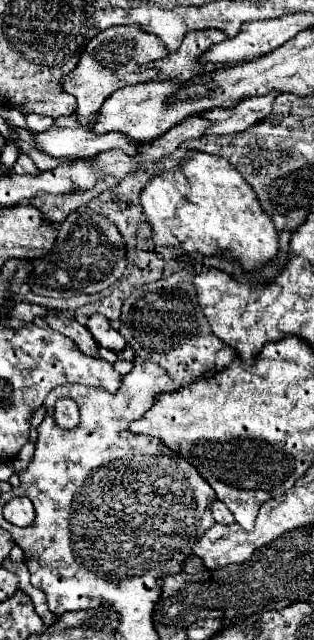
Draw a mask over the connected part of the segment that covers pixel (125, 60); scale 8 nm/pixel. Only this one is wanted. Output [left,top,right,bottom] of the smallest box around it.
[62,24,168,124]

